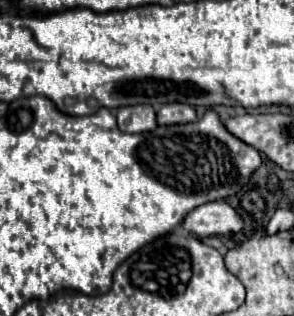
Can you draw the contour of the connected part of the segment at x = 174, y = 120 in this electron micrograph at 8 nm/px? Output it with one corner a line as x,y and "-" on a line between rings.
181,102
165,104
157,112
159,124
183,124
183,122
193,122
195,118
197,118
195,110
189,104
181,104

